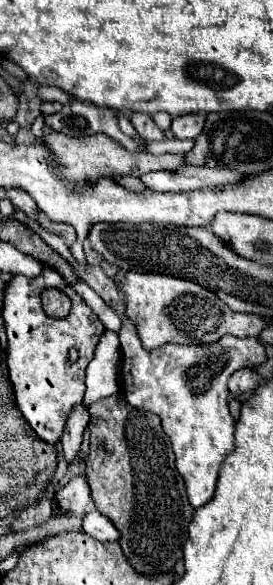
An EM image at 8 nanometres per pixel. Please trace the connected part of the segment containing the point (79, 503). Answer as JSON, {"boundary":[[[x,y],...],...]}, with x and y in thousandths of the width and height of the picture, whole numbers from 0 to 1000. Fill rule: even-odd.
{"boundary":[[[304,810],[253,821],[253,827],[201,844],[190,868],[201,872],[220,867],[231,879],[275,879],[275,882],[311,882],[341,868],[326,831]]]}

